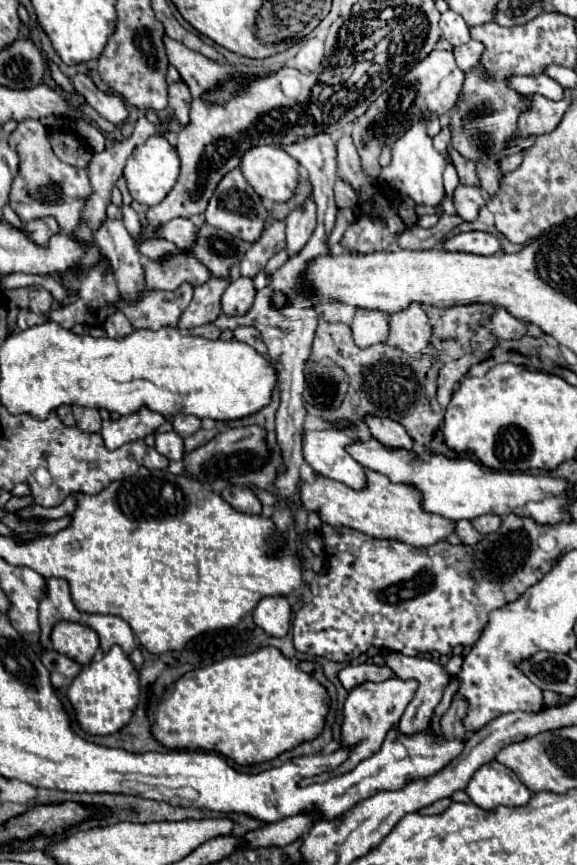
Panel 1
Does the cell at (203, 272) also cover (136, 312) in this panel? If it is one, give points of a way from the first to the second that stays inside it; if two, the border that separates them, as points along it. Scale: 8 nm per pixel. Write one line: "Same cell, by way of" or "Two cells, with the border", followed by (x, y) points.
Two cells, with the border (146, 288), (149, 291), (176, 291), (181, 285), (184, 285), (185, 283), (188, 283), (190, 286), (193, 286), (194, 288)

